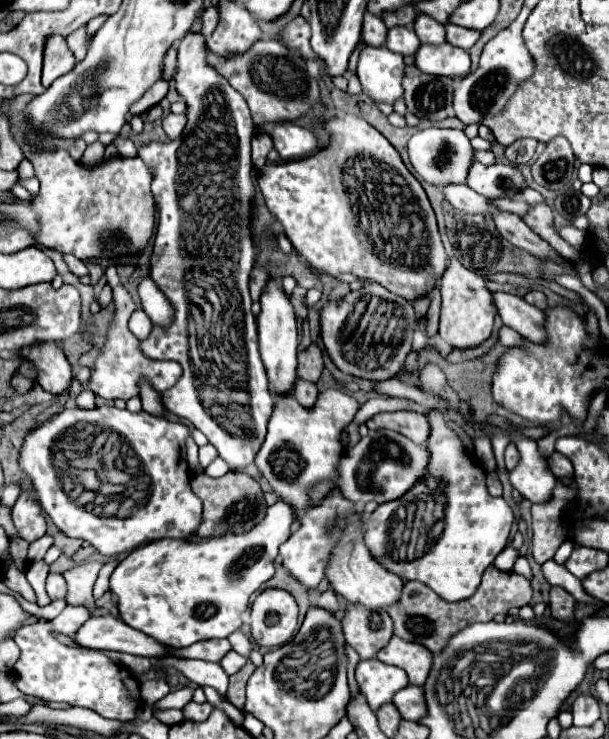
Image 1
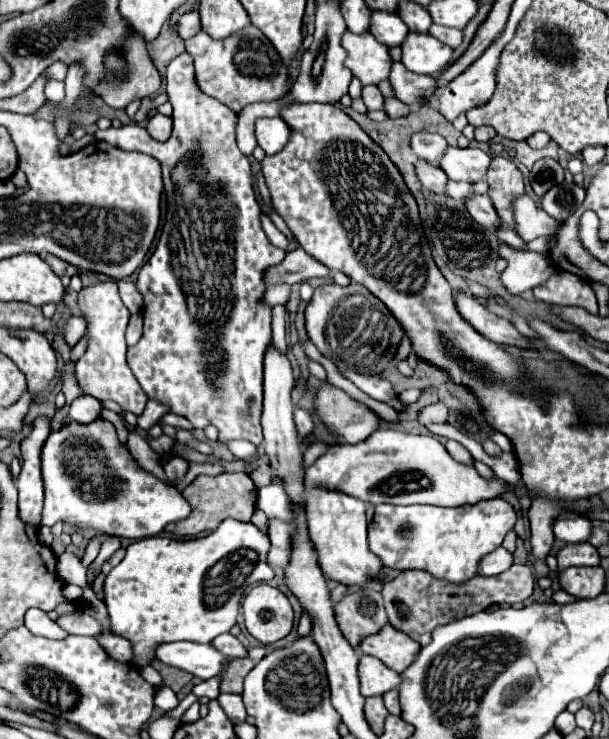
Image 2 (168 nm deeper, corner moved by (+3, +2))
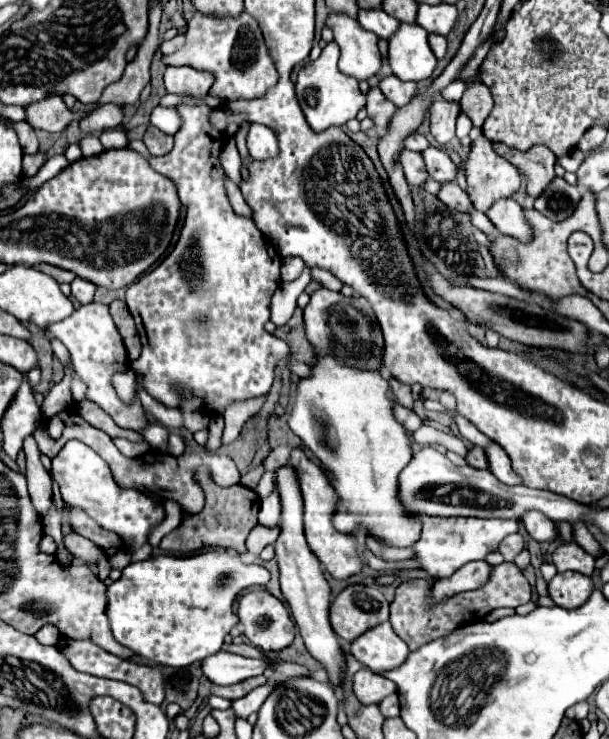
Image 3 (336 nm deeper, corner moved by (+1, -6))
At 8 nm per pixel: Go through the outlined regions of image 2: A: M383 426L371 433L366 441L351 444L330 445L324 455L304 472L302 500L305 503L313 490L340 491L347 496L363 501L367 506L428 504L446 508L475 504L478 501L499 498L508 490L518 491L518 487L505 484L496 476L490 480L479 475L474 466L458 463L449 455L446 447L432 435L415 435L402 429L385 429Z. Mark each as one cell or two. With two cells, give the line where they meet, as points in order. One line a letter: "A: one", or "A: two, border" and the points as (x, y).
A: one

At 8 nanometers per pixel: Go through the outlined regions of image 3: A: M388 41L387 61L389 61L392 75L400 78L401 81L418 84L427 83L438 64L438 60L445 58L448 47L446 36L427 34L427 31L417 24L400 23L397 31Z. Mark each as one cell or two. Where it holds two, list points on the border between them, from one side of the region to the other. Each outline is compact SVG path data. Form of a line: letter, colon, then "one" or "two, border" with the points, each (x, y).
A: two, border (428, 34), (428, 46), (438, 59)

